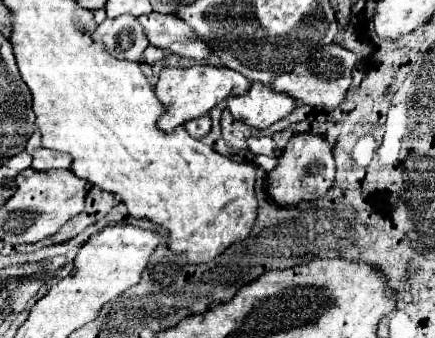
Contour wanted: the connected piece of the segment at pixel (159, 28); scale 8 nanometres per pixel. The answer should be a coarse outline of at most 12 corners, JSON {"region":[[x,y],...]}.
{"region":[[151,12],[139,22],[149,44],[197,60],[209,46],[175,16]]}

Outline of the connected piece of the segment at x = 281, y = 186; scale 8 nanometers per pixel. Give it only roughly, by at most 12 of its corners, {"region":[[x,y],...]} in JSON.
{"region":[[295,134],[269,172],[269,196],[321,198],[335,162],[323,136]]}

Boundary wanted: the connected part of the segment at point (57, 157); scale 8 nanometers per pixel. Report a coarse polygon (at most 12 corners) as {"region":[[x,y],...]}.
{"region":[[35,130],[25,150],[33,170],[69,170],[69,154],[41,146]]}

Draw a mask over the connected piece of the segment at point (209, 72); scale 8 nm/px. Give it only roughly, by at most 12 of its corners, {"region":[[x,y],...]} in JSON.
{"region":[[215,66],[163,68],[155,96],[159,128],[205,116],[249,90],[239,72]]}

